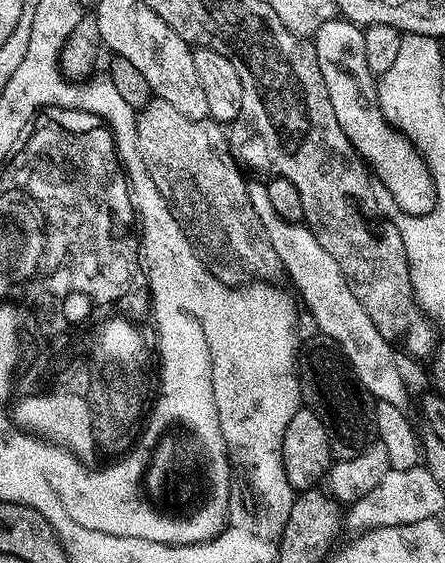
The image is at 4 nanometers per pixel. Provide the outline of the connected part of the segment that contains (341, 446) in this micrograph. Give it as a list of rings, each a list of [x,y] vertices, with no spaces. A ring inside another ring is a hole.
[[[318,333],[297,352],[297,383],[301,389],[304,409],[315,412],[327,428],[327,440],[334,459],[351,460],[371,445],[375,438],[373,428],[374,399],[361,387],[345,355],[327,335]]]

